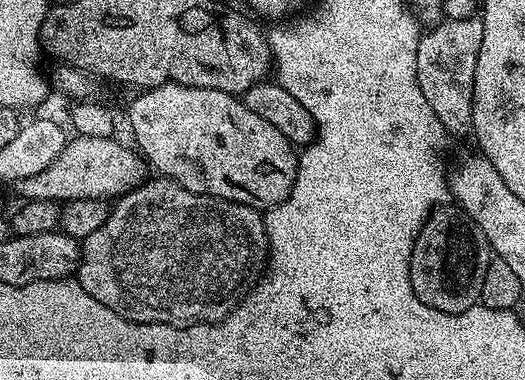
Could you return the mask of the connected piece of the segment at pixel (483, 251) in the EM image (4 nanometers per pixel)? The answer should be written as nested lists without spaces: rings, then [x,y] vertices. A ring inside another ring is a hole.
[[[441,206],[428,215],[410,258],[410,282],[420,301],[443,312],[471,312],[480,304],[486,266],[493,251],[486,234],[459,207]]]

